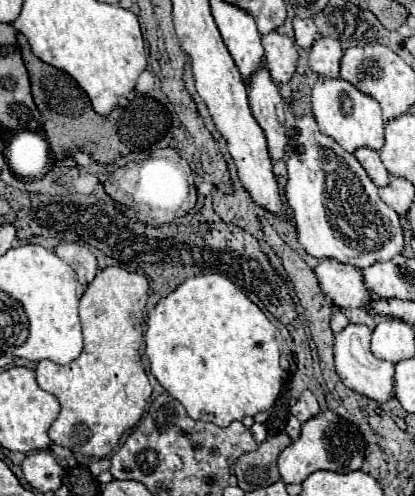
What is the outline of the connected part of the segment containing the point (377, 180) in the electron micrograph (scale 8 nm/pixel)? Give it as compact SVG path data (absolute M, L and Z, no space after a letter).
M359 148L355 152L357 160L361 162L361 166L365 168L365 172L369 174L369 178L373 180L373 184L377 184L377 188L383 188L387 186L389 182L389 174L379 158L379 152L377 150L371 150L371 148Z

